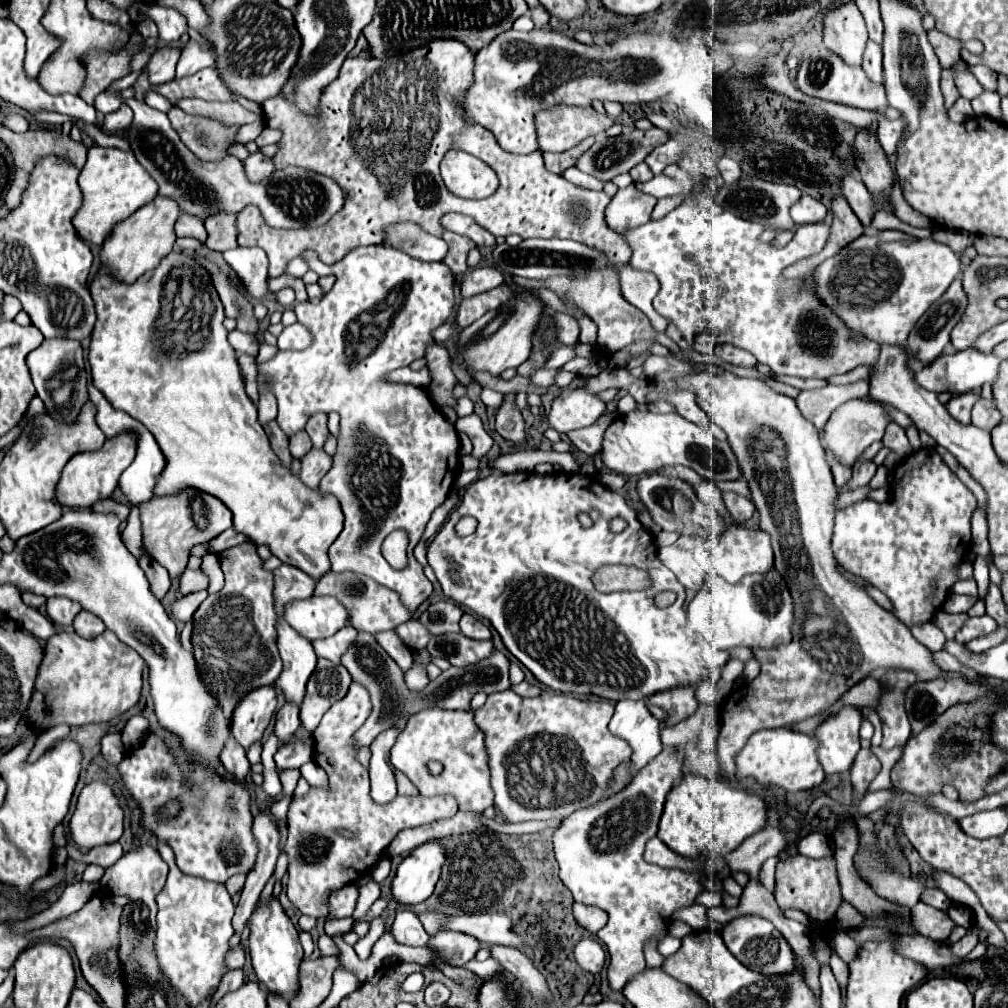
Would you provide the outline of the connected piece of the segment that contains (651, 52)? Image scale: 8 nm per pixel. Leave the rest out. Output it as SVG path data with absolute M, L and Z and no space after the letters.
M507 30L499 34L491 44L483 46L477 52L475 62L475 82L467 90L463 100L465 112L473 118L473 122L481 124L483 128L491 130L503 150L529 154L537 150L535 138L535 122L533 114L551 108L553 104L575 104L575 106L591 106L591 100L615 100L621 104L637 104L637 102L655 102L669 92L675 90L679 84L681 68L685 64L685 50L687 42L671 36L671 34L629 34L619 38L615 44L609 46L585 46L577 40L567 38L561 32L551 30L537 30L531 32L515 32Z

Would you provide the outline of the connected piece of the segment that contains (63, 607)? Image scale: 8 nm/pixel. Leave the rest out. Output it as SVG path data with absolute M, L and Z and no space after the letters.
M49 598L47 600L47 614L55 624L71 626L73 618L81 612L81 604L67 600L67 598Z

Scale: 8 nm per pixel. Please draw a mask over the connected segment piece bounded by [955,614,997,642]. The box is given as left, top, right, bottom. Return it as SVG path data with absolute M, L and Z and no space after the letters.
M987 614L981 616L981 618L969 618L969 622L957 632L955 640L967 642L967 640L973 640L973 638L979 638L979 636L987 636L987 634L995 632L995 628L997 628L997 622Z

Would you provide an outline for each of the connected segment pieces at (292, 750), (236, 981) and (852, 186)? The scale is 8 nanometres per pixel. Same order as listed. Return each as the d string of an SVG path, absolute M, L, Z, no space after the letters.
M313 738L309 740L297 740L285 746L279 746L275 754L277 768L301 768L305 762L313 760Z
M241 968L223 974L223 978L221 978L221 982L219 982L219 988L217 988L215 996L213 996L213 1004L215 1004L223 994L237 990L241 984L243 984L243 970L241 970Z
M845 174L841 178L841 188L843 188L843 196L847 198L849 206L853 208L853 212L857 214L857 218L861 220L863 226L871 224L871 216L875 212L873 202L871 202L871 194L867 192L865 184L851 174Z

